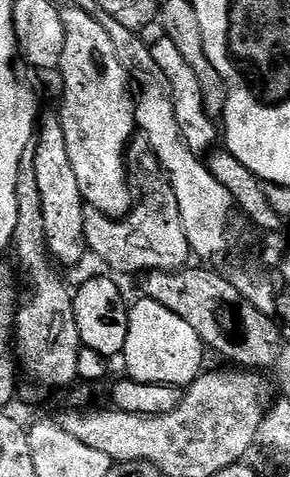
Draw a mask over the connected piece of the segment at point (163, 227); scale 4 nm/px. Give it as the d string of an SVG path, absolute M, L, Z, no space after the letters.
M139 135L131 138L126 149L128 176L134 182L138 200L126 217L107 217L102 211L85 208L84 226L86 243L91 256L101 257L112 269L120 273L143 275L154 271L183 269L193 260L194 254L182 228L182 215L178 215L178 199L170 187L164 168L158 163L146 138Z

